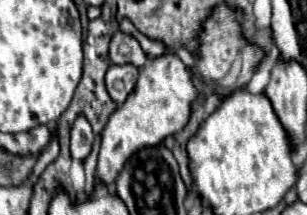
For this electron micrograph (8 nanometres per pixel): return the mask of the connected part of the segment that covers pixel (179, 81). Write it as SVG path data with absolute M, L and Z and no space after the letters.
M164 53L160 57L148 59L140 69L134 91L128 95L124 105L120 105L108 119L102 131L102 147L96 165L96 181L110 187L118 173L122 171L126 159L146 145L158 145L164 137L174 135L184 129L190 119L192 103L198 91L192 81L192 73L186 63L176 53Z

